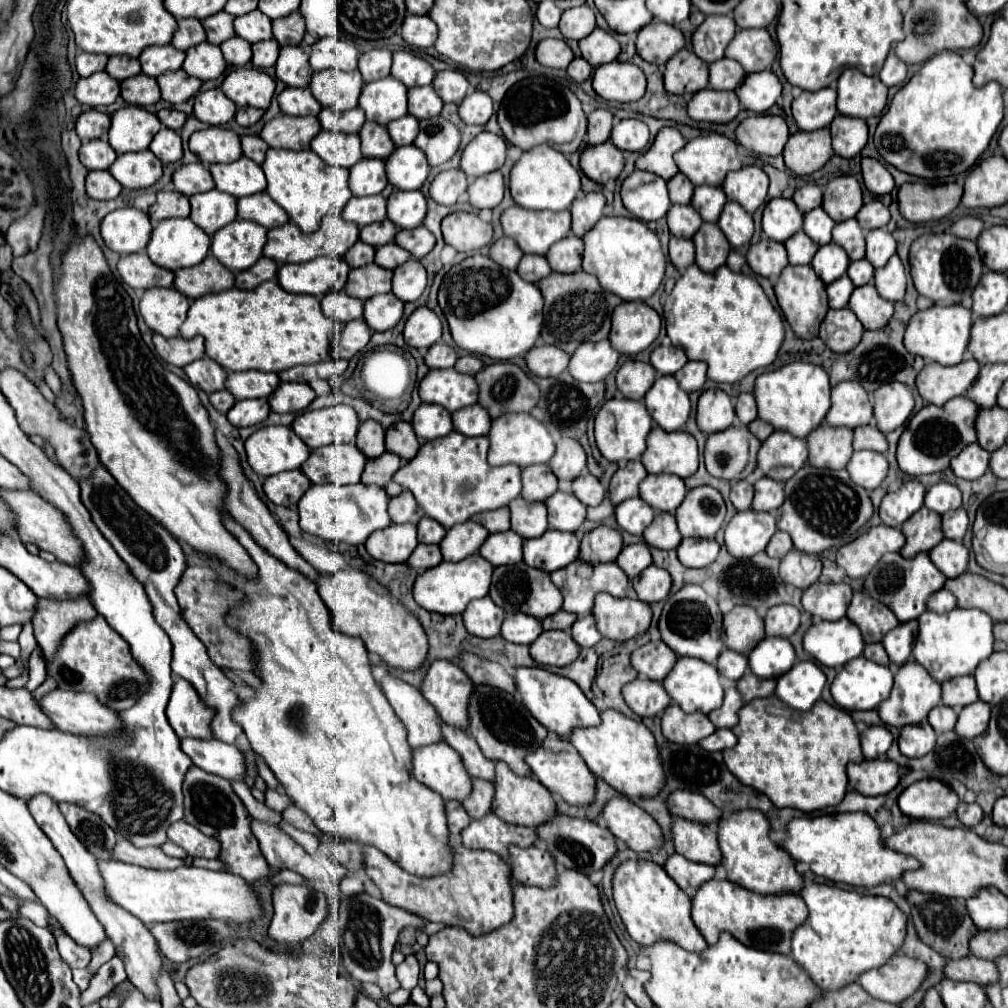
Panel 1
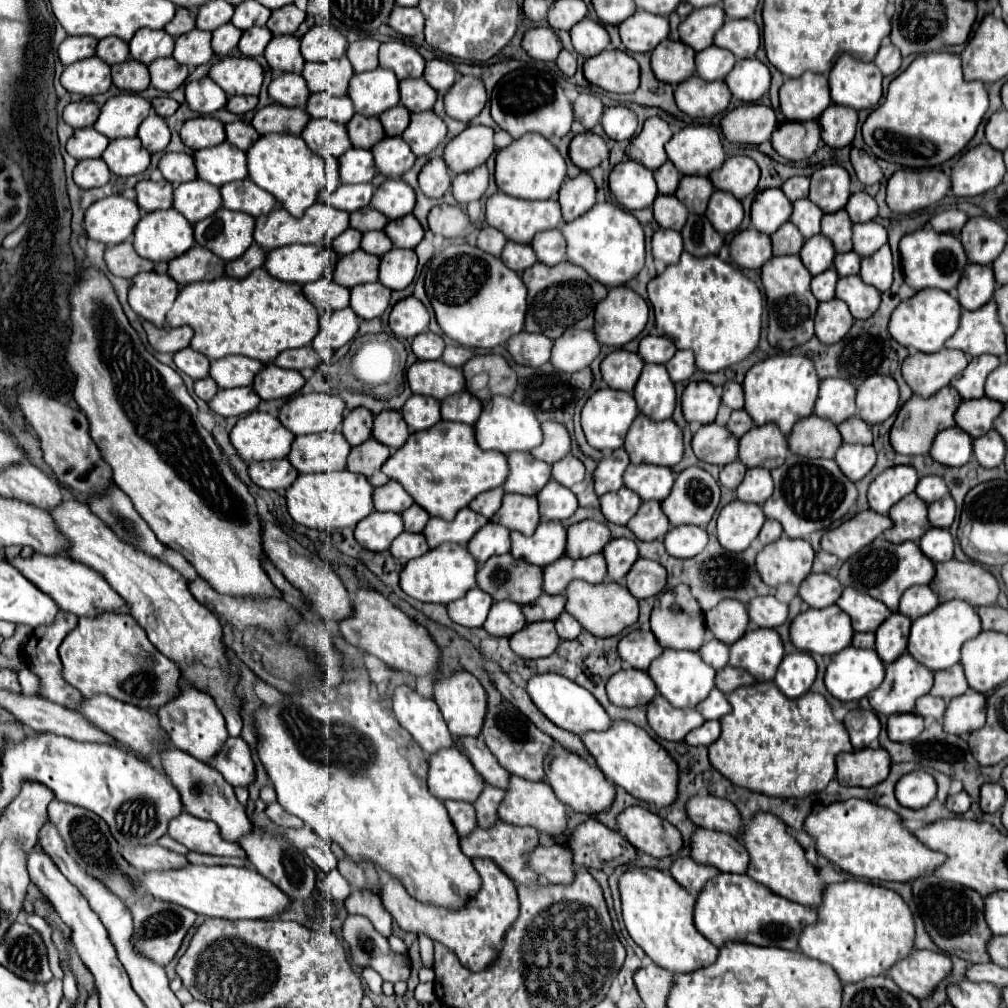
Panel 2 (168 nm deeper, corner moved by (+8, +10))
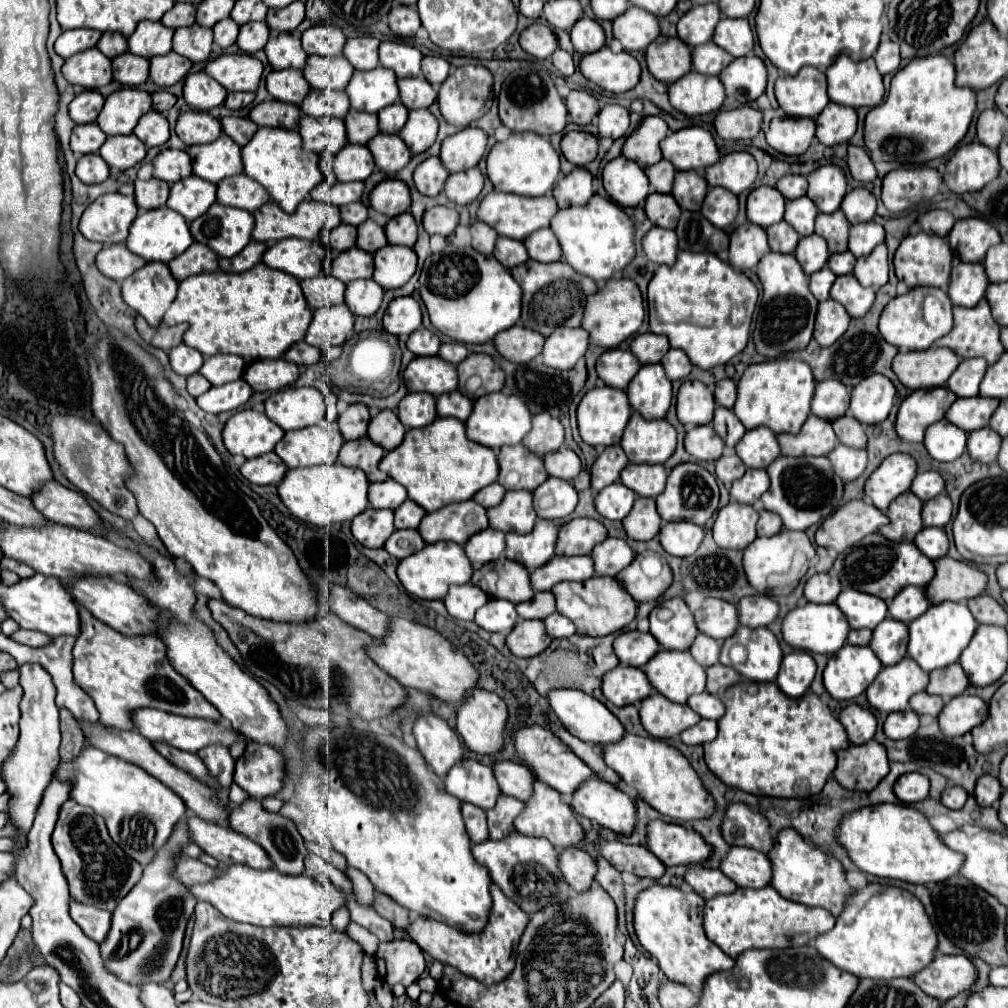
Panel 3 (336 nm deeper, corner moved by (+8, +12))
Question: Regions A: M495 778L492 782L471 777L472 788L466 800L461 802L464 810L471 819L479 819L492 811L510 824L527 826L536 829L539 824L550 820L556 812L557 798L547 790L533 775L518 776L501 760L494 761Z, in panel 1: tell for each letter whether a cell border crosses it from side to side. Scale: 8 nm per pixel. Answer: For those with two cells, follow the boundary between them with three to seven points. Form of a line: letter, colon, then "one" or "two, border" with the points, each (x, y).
A: two, border (492, 782), (493, 796), (492, 810)

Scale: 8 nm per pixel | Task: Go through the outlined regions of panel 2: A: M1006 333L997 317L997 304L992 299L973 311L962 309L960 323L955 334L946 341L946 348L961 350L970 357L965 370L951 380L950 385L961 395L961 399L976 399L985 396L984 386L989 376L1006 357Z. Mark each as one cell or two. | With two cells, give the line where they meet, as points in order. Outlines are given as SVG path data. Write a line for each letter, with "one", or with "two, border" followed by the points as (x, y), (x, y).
A: two, border (971, 358), (982, 353), (988, 353), (996, 355), (1001, 360)

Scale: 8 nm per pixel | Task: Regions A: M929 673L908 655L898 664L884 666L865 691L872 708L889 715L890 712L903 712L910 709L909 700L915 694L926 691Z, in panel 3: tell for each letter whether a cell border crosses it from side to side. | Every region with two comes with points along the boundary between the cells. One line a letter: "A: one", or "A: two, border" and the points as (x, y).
A: one

